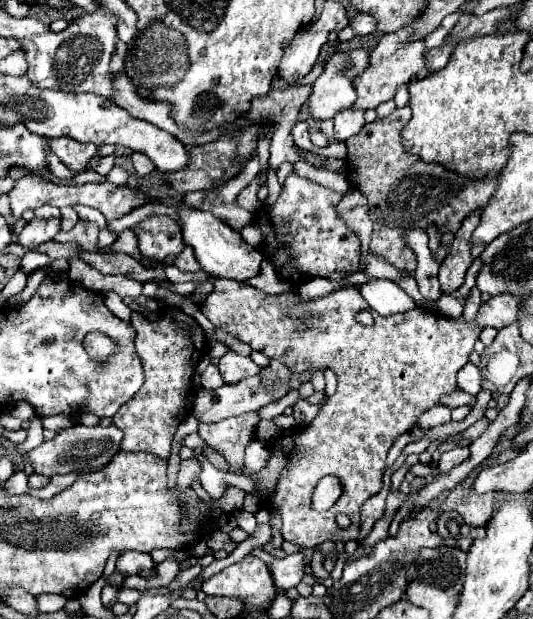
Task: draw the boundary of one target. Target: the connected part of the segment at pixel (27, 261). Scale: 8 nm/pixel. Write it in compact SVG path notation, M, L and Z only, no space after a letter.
M35 250L27 252L27 254L21 258L21 270L23 270L25 274L29 274L29 272L33 272L33 270L37 270L37 268L49 268L49 264L51 264L51 258L49 258L47 254L35 252Z

